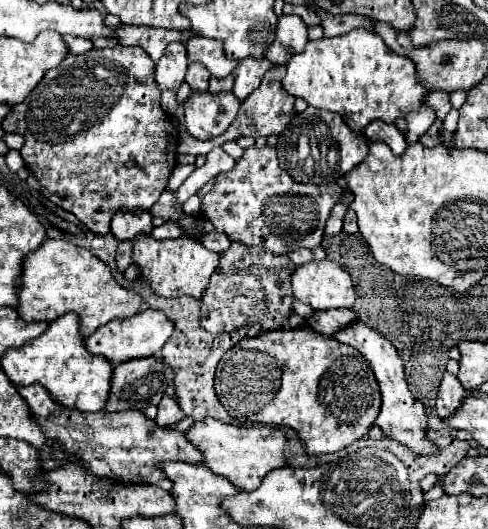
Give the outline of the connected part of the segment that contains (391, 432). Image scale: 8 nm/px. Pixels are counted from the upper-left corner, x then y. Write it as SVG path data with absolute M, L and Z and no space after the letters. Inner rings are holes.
M362 320L350 322L340 332L334 332L332 338L336 338L342 344L348 344L348 346L360 350L364 354L364 358L370 362L370 366L374 370L374 376L376 376L376 380L380 384L380 394L382 394L382 410L380 410L380 414L376 418L376 424L382 428L384 436L400 440L404 446L412 448L416 454L432 454L432 452L436 452L436 448L426 440L426 428L428 428L426 410L424 410L424 406L418 400L414 400L414 396L408 390L406 378L404 378L402 358L400 358L398 350L394 348L394 344L388 338L380 336L378 332L374 332L372 328L368 328Z

